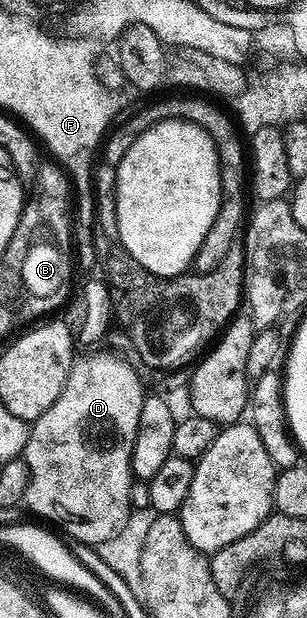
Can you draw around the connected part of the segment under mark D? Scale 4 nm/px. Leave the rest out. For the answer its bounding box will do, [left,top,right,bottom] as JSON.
[22,353,146,547]

